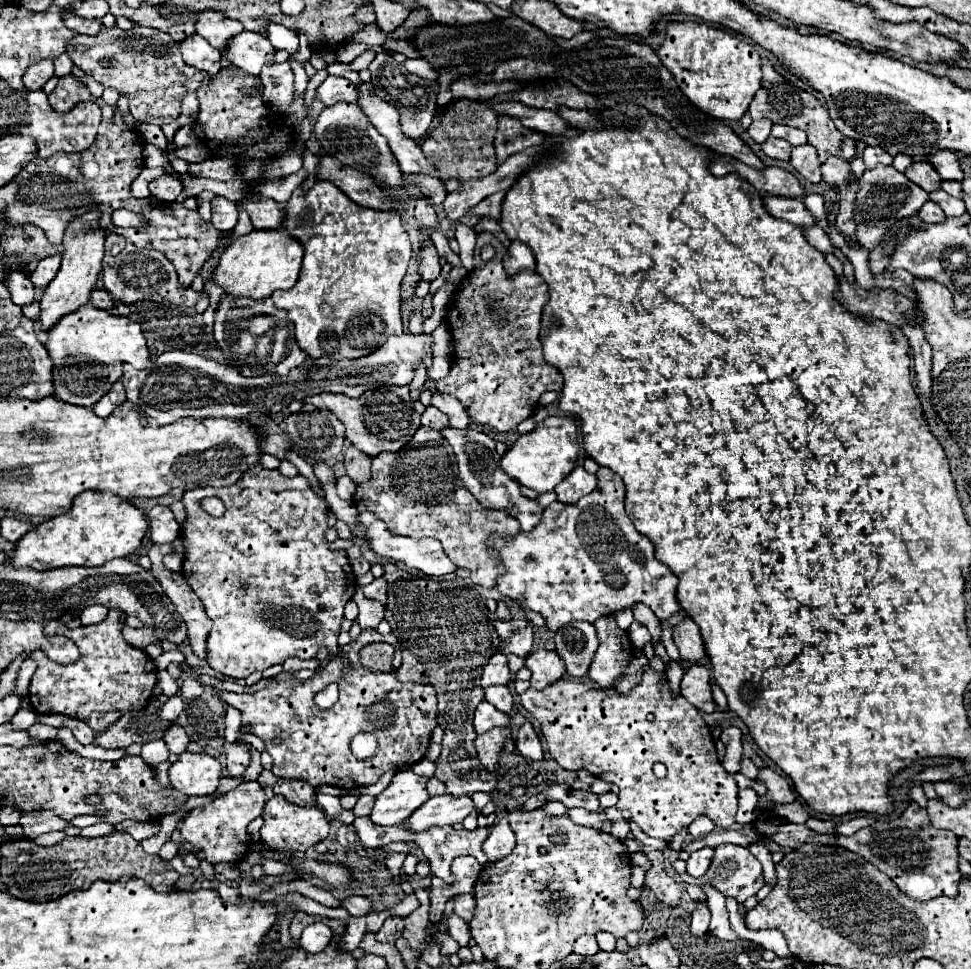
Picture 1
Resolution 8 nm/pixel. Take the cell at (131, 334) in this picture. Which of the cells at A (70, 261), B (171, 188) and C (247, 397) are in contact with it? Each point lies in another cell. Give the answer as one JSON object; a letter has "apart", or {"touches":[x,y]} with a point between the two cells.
{"A":{"touches":[65,315]},"B":"apart","C":{"touches":[134,367]}}

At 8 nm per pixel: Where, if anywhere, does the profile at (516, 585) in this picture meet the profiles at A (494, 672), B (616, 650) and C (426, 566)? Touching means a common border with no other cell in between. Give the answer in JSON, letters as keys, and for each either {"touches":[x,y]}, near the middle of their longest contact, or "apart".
{"A":"apart","B":{"touches":[602,616]},"C":"apart"}

